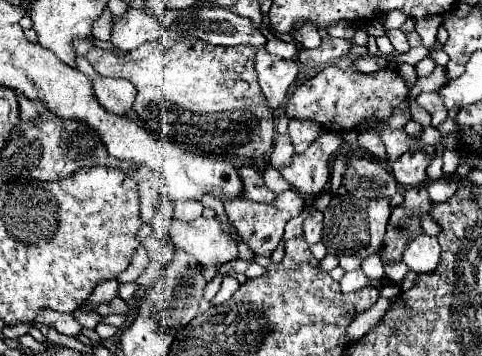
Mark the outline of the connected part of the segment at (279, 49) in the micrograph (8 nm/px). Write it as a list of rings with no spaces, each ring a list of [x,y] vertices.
[[[264,17],[264,21],[262,21],[262,33],[264,33],[264,37],[268,37],[266,51],[272,53],[272,55],[278,55],[278,57],[282,57],[282,59],[294,59],[296,53],[298,53],[296,45],[294,45],[294,43],[286,43],[286,41],[276,39],[276,37],[268,31],[268,27],[266,27],[268,21],[270,21],[268,17]]]

